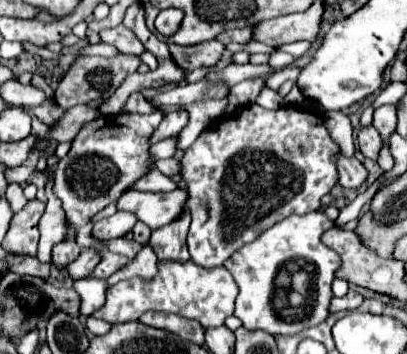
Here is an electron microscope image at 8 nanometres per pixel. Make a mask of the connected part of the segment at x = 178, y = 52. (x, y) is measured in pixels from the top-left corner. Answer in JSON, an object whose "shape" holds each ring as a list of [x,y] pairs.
{"shape":[[[216,39],[208,41],[208,43],[200,43],[200,45],[190,45],[190,47],[180,47],[180,45],[168,45],[170,49],[170,55],[174,59],[174,63],[184,69],[186,73],[198,69],[198,67],[208,67],[208,65],[214,65],[222,51],[224,51],[224,45]]]}

